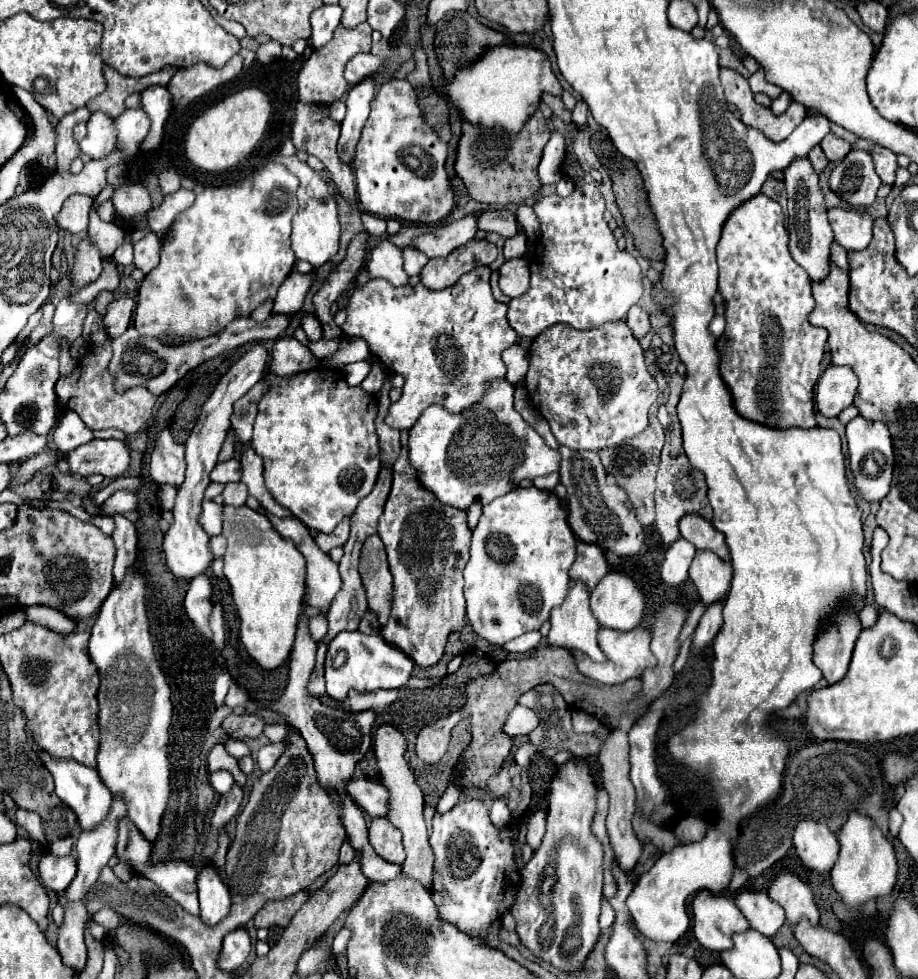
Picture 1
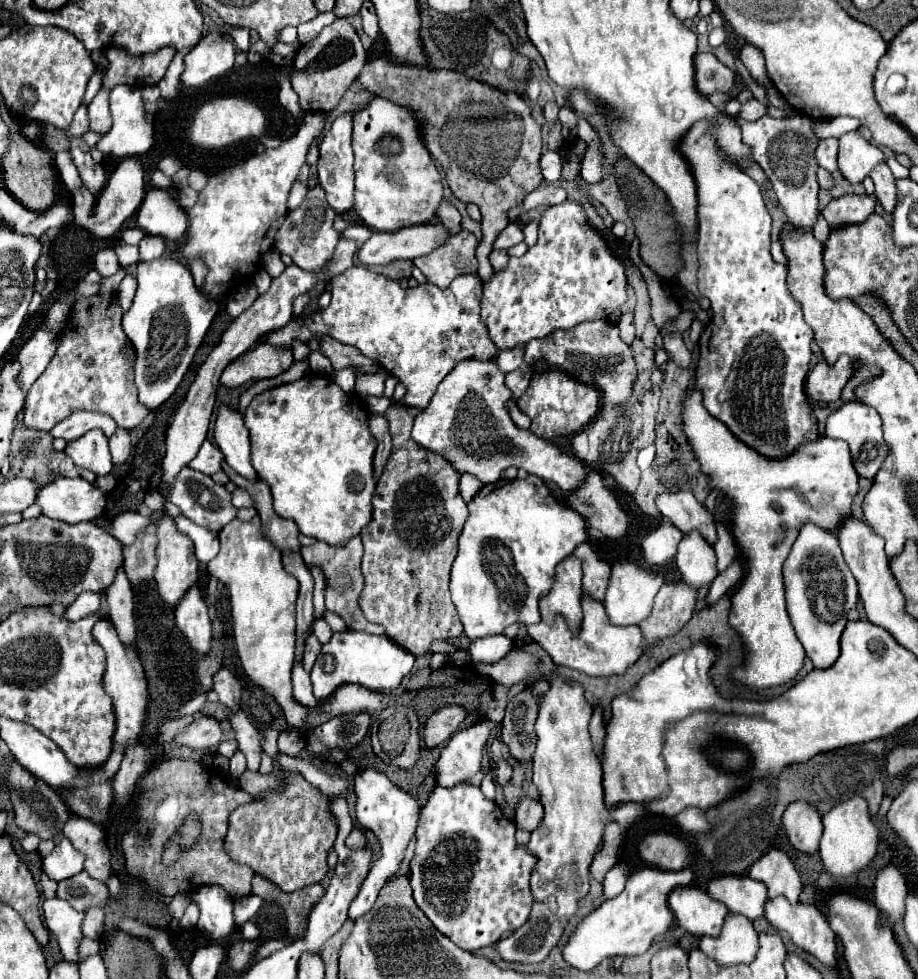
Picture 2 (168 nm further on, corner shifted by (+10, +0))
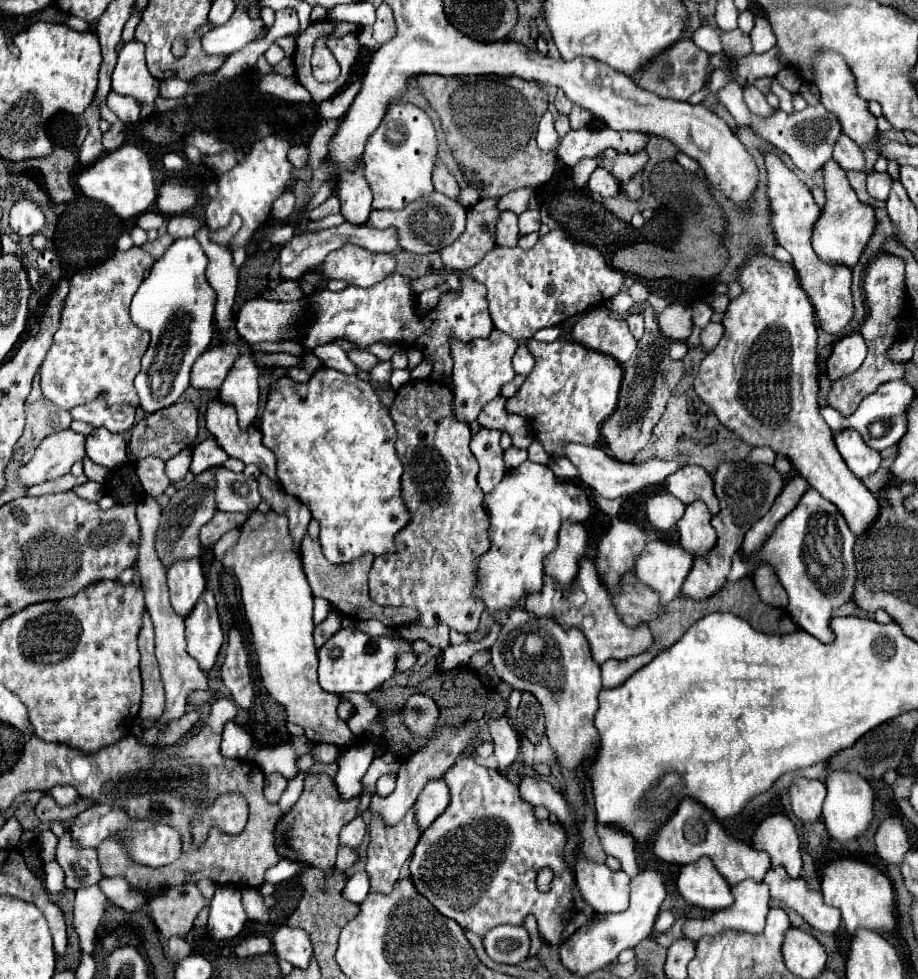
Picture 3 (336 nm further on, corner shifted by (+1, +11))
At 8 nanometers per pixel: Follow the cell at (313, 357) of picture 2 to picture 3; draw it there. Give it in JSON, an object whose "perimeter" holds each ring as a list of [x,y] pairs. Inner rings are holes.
{"perimeter":[[[321,345],[321,347],[315,347],[313,353],[323,361],[325,367],[337,369],[345,375],[357,373],[357,367],[347,359],[347,353],[339,345]]]}

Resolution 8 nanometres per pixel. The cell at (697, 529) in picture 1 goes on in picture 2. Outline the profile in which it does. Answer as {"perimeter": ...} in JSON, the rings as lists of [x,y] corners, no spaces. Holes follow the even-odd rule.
{"perimeter":[[[666,492],[660,494],[658,510],[664,518],[668,518],[678,530],[690,532],[698,530],[710,544],[716,542],[716,520],[714,516],[694,498],[692,492]]]}

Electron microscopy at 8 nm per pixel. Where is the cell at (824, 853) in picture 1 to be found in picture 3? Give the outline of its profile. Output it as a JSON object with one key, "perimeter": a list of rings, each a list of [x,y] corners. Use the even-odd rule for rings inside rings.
{"perimeter":[[[797,779],[791,785],[791,807],[803,823],[815,823],[821,819],[821,807],[825,801],[825,783],[811,779]]]}

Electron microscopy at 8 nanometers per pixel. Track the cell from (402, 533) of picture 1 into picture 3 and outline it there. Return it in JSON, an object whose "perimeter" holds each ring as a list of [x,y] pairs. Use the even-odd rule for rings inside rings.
{"perimeter":[[[423,379],[423,381],[407,381],[395,395],[395,405],[391,407],[391,419],[395,421],[395,427],[397,427],[397,455],[399,455],[399,461],[403,463],[403,475],[401,475],[401,493],[403,493],[403,501],[407,505],[407,511],[411,513],[411,519],[409,523],[395,535],[395,545],[397,549],[393,553],[385,553],[385,555],[379,555],[375,557],[373,561],[373,567],[369,571],[369,593],[371,593],[371,599],[381,605],[381,607],[411,607],[419,613],[419,619],[417,623],[421,627],[437,627],[441,623],[445,623],[449,629],[455,629],[459,633],[473,633],[477,631],[479,627],[479,619],[481,619],[481,613],[483,613],[483,607],[481,605],[475,605],[475,601],[471,601],[471,585],[475,583],[475,577],[473,577],[473,565],[475,565],[475,557],[479,557],[479,553],[485,553],[487,551],[487,515],[483,513],[483,507],[481,507],[481,501],[483,501],[483,491],[481,487],[477,485],[477,461],[469,449],[469,441],[471,441],[471,429],[469,425],[463,425],[461,421],[451,421],[451,389],[443,383],[437,383],[437,381],[431,381],[431,379]]]}

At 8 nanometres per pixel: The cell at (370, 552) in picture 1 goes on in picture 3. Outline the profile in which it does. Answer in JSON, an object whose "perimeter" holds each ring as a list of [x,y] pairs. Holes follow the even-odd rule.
{"perimeter":[[[305,535],[303,539],[303,571],[309,579],[309,585],[313,589],[313,595],[315,597],[323,597],[327,599],[333,609],[337,609],[339,613],[355,619],[355,621],[365,621],[365,619],[379,619],[385,627],[401,627],[401,625],[407,625],[411,621],[415,621],[415,611],[407,611],[407,613],[383,613],[383,607],[375,605],[371,599],[369,599],[369,589],[367,589],[367,573],[371,569],[371,561],[373,561],[373,555],[371,553],[365,553],[363,557],[351,561],[351,563],[329,563],[325,557],[323,557],[323,551],[321,551],[321,545],[317,539],[311,539],[309,535]]]}

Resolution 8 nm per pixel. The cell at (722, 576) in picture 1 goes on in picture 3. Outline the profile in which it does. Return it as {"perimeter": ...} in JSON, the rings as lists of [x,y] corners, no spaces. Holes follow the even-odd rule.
{"perimeter":[[[703,501],[687,505],[685,515],[677,525],[677,531],[681,535],[681,547],[695,557],[705,557],[717,543],[717,533],[711,525],[711,513],[707,505],[703,505]]]}

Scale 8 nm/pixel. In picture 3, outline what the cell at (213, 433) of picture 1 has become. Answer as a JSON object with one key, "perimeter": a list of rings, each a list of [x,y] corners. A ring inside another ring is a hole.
{"perimeter":[[[193,557],[185,561],[175,561],[167,569],[167,581],[171,605],[181,617],[185,617],[205,589],[201,559]]]}

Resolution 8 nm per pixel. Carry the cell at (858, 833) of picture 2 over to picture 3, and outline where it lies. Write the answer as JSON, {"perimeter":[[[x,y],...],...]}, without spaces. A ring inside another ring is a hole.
{"perimeter":[[[835,773],[835,777],[831,777],[831,781],[825,783],[827,783],[827,797],[823,803],[823,821],[827,825],[829,835],[841,843],[865,835],[865,831],[873,821],[875,793],[871,785],[863,781],[863,777],[855,777],[853,773]]]}

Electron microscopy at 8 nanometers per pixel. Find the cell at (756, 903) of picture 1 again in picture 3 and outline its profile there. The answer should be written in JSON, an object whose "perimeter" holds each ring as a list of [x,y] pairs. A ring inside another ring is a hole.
{"perimeter":[[[685,799],[675,815],[655,833],[655,841],[653,841],[653,853],[667,861],[667,863],[679,863],[679,865],[687,865],[697,861],[699,857],[709,857],[713,861],[713,865],[717,867],[717,871],[725,877],[725,881],[733,887],[737,883],[741,883],[743,879],[753,879],[757,883],[761,883],[767,875],[767,871],[771,869],[771,861],[767,857],[767,853],[759,853],[753,847],[731,839],[723,827],[719,825],[719,821],[715,819],[715,815],[707,809],[703,809],[703,805]]]}

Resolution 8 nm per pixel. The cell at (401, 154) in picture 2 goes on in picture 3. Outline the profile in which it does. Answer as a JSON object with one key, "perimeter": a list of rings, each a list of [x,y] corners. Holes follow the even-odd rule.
{"perimeter":[[[391,103],[379,127],[369,135],[363,153],[365,177],[373,191],[373,209],[399,211],[417,199],[429,197],[435,191],[431,179],[437,161],[437,137],[425,111],[411,103]]]}

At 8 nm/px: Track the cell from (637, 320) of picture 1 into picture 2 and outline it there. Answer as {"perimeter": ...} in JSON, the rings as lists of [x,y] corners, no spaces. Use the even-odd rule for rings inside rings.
{"perimeter":[[[624,312],[620,316],[620,322],[618,322],[618,328],[620,328],[620,336],[626,344],[632,344],[634,342],[634,312]]]}

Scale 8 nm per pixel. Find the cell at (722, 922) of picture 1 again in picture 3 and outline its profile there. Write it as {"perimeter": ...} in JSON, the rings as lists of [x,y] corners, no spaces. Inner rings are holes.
{"perimeter":[[[701,857],[691,865],[683,865],[675,885],[687,905],[709,911],[723,911],[733,905],[731,887],[723,877],[719,877],[719,871],[711,861],[707,861],[707,857]]]}

